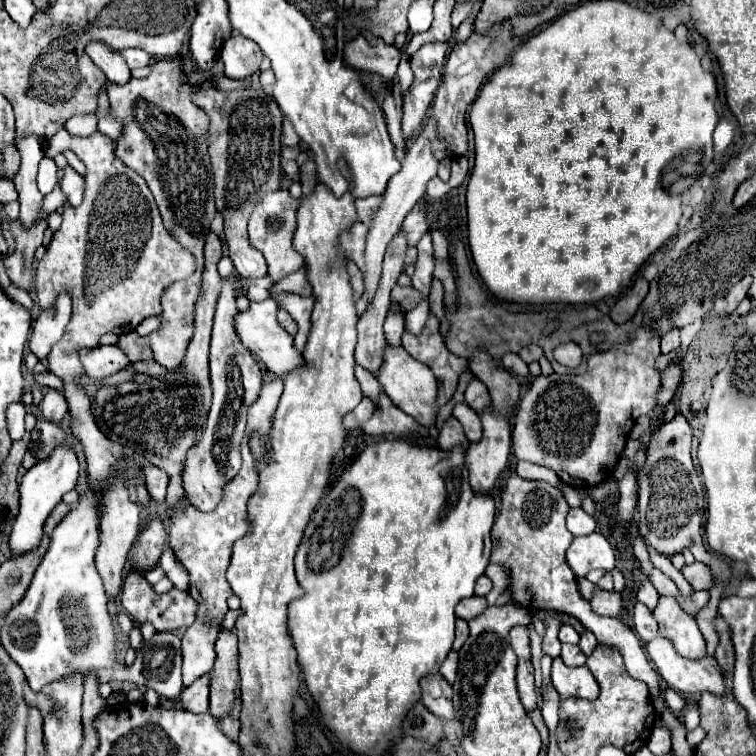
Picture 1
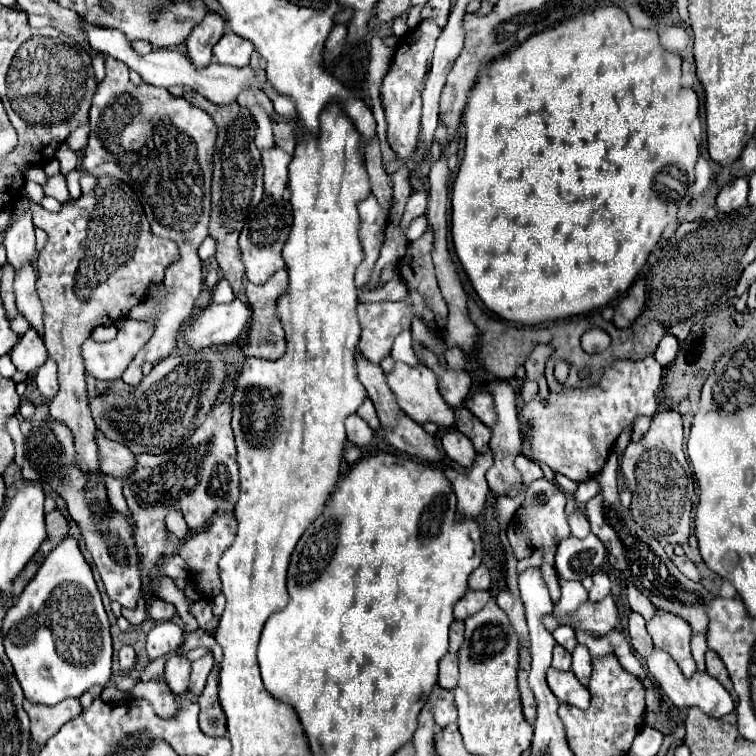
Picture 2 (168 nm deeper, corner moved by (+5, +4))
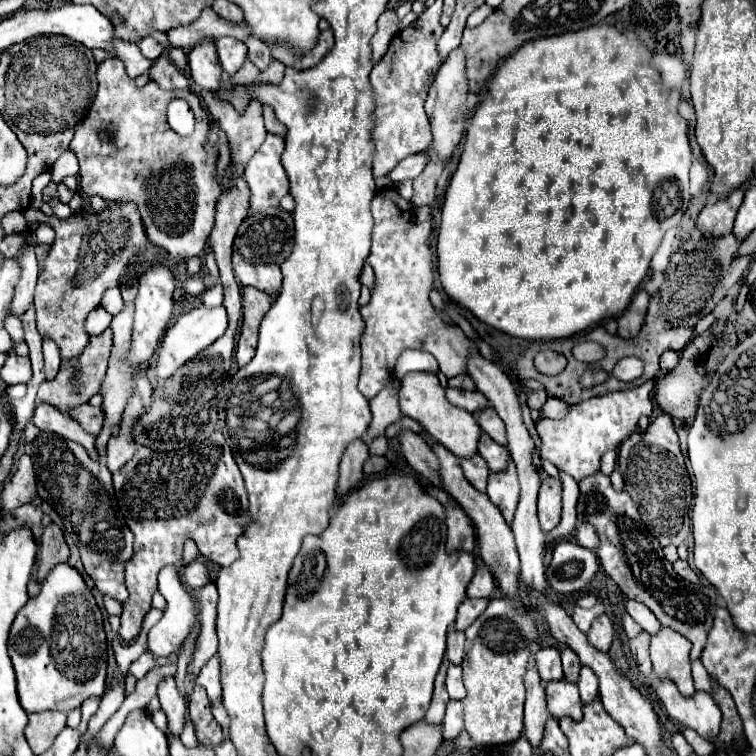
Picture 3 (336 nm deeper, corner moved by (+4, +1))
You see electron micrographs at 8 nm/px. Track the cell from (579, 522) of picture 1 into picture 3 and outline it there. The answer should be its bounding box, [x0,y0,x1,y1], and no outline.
[575,524,599,550]

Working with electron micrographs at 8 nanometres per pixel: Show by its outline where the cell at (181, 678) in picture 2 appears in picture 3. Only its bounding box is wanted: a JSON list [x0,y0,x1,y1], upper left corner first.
[157,676,187,738]

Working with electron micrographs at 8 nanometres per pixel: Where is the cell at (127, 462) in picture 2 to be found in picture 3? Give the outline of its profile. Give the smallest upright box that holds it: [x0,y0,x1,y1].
[33,404,101,460]

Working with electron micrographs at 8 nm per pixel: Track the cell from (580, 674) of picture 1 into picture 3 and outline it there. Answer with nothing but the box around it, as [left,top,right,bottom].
[545,680,583,720]

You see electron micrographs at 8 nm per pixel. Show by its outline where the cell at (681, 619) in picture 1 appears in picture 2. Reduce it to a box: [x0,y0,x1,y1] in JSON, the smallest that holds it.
[648,609,696,677]

